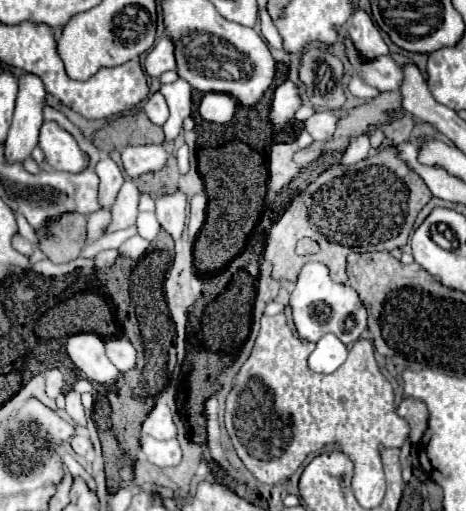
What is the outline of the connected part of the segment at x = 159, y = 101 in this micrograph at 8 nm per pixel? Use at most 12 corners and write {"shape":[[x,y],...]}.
{"shape":[[155,92],[147,104],[145,114],[157,126],[169,118],[165,98]]}

